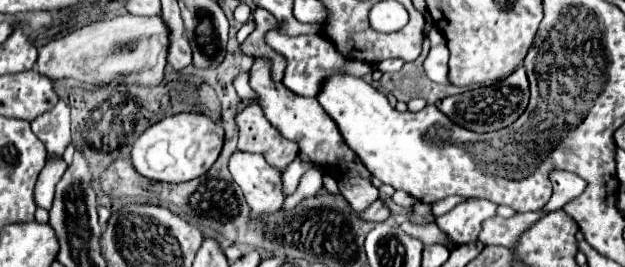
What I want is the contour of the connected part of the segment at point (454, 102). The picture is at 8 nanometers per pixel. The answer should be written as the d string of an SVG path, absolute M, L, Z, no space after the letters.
M516 68L510 76L506 76L500 82L488 84L488 86L480 86L474 90L466 90L462 94L456 96L448 96L444 100L438 100L436 106L448 116L452 118L452 122L474 130L474 132L494 132L500 130L504 126L510 126L528 106L528 78L524 68Z

